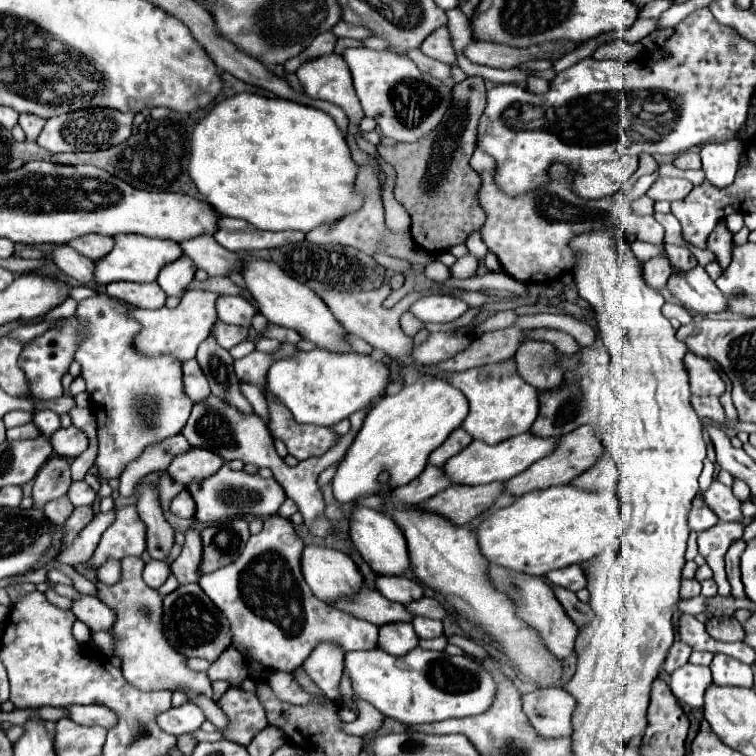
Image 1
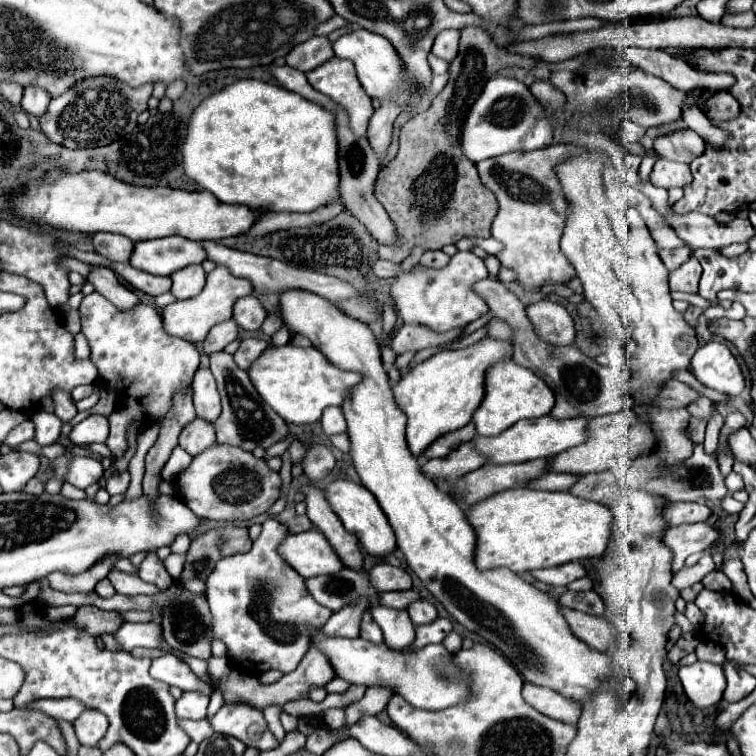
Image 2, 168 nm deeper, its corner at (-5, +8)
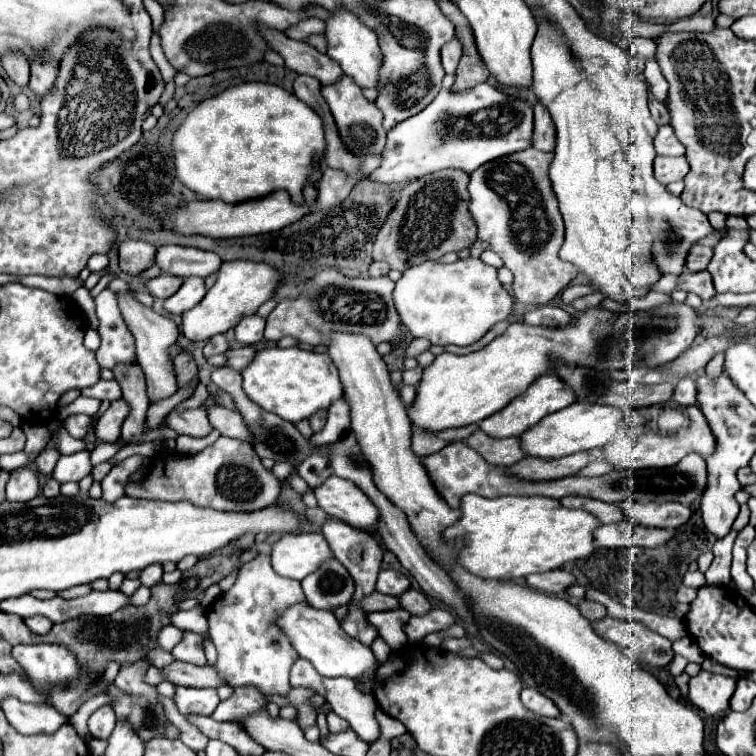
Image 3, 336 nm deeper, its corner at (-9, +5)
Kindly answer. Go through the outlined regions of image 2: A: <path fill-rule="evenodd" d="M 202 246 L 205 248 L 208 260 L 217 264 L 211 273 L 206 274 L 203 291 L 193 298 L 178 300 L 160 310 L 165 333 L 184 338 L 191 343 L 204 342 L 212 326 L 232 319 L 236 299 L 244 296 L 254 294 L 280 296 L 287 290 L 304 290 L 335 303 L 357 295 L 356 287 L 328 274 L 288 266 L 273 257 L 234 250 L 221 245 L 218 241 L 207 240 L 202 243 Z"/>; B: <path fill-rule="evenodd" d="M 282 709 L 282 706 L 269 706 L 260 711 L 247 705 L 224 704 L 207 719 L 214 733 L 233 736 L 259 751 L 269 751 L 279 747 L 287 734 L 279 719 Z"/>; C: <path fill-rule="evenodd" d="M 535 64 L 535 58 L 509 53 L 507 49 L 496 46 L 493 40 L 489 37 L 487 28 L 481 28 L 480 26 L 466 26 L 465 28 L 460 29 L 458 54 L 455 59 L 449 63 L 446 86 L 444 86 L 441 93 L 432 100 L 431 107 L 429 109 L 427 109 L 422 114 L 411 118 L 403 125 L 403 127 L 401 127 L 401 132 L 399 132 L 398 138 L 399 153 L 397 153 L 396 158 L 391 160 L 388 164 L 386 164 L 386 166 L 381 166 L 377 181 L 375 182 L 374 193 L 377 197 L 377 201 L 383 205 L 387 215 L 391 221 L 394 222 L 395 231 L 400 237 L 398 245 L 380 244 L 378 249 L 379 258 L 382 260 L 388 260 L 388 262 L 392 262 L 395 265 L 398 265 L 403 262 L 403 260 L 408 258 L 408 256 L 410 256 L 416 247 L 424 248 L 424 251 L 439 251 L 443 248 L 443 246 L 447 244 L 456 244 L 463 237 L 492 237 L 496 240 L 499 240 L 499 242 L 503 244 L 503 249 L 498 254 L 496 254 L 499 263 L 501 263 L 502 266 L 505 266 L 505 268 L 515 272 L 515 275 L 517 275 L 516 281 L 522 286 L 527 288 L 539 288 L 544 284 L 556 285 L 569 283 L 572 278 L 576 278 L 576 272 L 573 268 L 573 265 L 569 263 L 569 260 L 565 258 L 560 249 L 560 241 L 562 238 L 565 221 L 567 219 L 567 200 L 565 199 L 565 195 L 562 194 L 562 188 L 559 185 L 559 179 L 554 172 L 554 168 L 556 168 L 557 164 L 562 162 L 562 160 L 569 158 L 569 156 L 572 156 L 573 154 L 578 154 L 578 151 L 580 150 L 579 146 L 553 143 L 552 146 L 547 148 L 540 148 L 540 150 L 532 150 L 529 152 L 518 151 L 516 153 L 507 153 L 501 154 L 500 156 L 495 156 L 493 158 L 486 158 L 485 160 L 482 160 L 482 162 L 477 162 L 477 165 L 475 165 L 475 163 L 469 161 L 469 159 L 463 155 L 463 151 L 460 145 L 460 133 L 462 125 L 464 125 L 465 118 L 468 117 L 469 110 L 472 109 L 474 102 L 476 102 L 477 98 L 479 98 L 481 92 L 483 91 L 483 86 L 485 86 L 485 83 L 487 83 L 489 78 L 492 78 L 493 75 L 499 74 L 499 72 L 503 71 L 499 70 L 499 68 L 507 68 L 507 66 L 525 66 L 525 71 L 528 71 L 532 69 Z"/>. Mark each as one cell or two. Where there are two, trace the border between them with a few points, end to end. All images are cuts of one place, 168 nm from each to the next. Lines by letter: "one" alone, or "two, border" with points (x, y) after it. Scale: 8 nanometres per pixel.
A: two, border (217, 265), (222, 264), (238, 277), (246, 277), (252, 283), (255, 293)
B: two, border (262, 711), (262, 716), (268, 730), (280, 742)
C: two, border (476, 165), (478, 178), (493, 194), (497, 203), (496, 213), (490, 223), (491, 236)

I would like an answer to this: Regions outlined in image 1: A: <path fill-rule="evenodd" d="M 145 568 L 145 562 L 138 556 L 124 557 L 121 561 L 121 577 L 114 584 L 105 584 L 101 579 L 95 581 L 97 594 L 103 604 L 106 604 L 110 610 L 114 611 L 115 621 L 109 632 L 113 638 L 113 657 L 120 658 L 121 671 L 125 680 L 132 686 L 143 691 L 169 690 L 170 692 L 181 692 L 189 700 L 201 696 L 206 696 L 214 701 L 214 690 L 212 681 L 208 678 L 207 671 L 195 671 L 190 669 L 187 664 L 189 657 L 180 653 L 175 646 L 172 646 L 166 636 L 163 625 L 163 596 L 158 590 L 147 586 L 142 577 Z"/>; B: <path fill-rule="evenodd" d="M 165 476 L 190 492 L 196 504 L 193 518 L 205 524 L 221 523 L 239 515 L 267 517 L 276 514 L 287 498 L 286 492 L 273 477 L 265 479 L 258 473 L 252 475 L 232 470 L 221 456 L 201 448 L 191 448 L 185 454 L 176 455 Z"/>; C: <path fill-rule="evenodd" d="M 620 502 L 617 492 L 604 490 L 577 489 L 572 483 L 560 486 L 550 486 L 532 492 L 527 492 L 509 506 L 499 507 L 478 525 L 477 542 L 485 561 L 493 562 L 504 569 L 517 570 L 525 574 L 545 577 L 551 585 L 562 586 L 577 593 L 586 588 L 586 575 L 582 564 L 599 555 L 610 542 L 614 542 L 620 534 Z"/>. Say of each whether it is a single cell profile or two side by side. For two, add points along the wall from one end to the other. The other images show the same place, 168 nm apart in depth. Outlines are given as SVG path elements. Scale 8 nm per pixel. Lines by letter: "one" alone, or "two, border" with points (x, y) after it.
A: one
B: two, border (224, 465), (208, 477), (192, 481), (187, 488)
C: two, border (581, 565), (572, 563), (564, 567), (552, 569), (545, 576)

